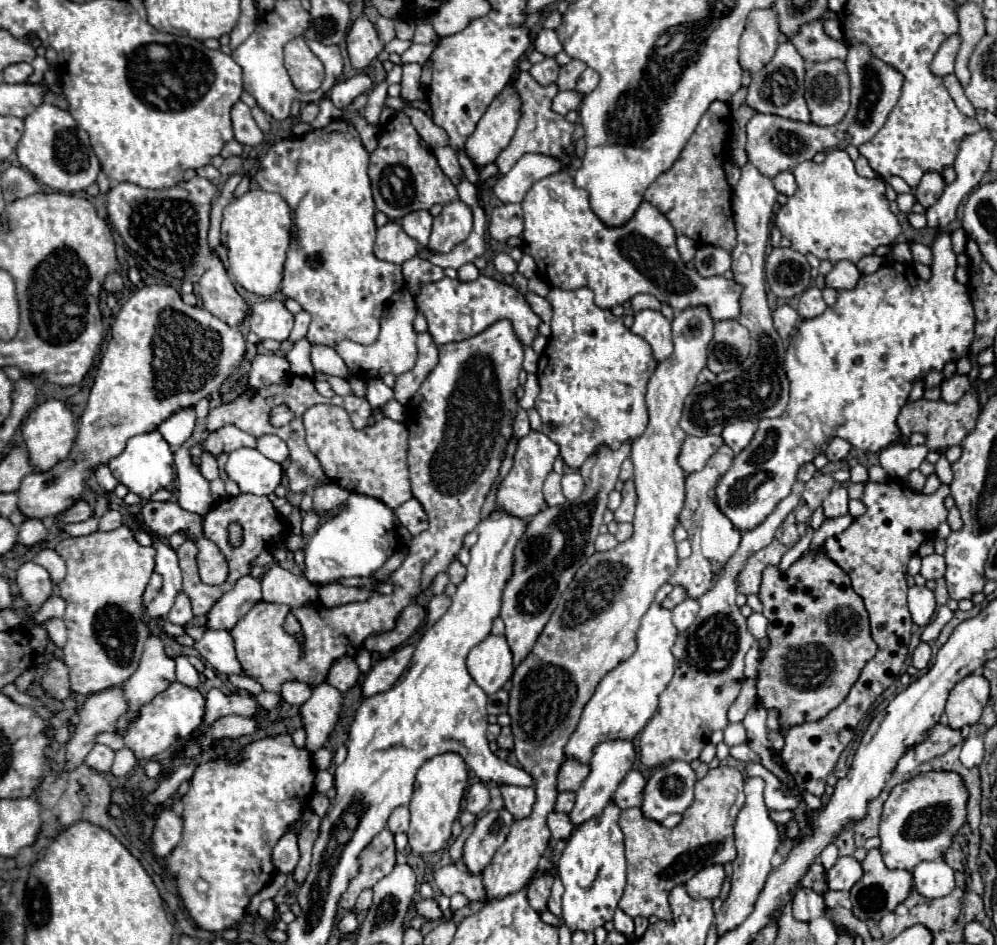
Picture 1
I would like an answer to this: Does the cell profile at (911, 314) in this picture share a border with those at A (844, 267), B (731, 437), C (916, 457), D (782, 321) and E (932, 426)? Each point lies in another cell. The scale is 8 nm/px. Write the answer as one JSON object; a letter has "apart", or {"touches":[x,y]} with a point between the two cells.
{"A":{"touches":[853,287]},"B":{"touches":[749,441]},"C":{"touches":[890,444]},"D":{"touches":[794,330]},"E":{"touches":[897,421]}}

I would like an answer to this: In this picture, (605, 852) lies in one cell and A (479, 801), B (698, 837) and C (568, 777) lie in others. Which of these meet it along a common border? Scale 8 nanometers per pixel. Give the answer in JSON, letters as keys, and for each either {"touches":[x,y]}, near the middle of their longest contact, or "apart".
{"A":"apart","B":{"touches":[625,857]},"C":"apart"}

